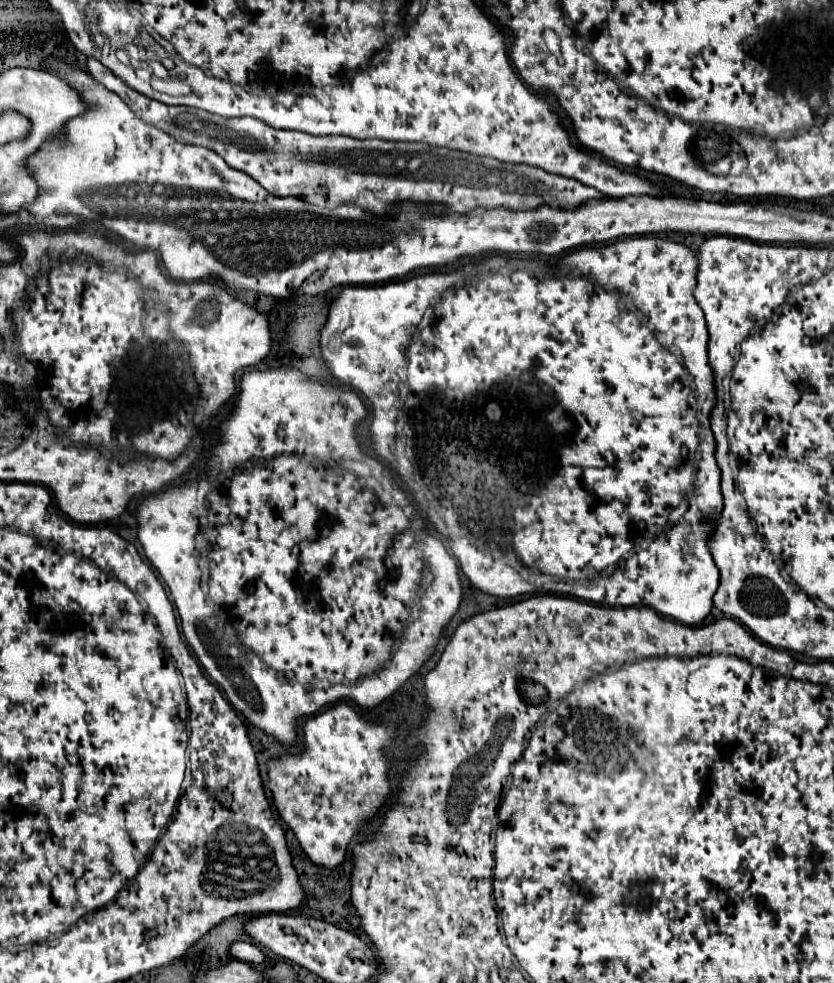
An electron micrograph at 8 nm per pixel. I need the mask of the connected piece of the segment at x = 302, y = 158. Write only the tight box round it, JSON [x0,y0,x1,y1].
[88,58,604,214]

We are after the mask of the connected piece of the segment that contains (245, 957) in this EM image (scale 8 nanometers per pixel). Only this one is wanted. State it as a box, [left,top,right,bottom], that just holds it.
[230,942,266,964]

